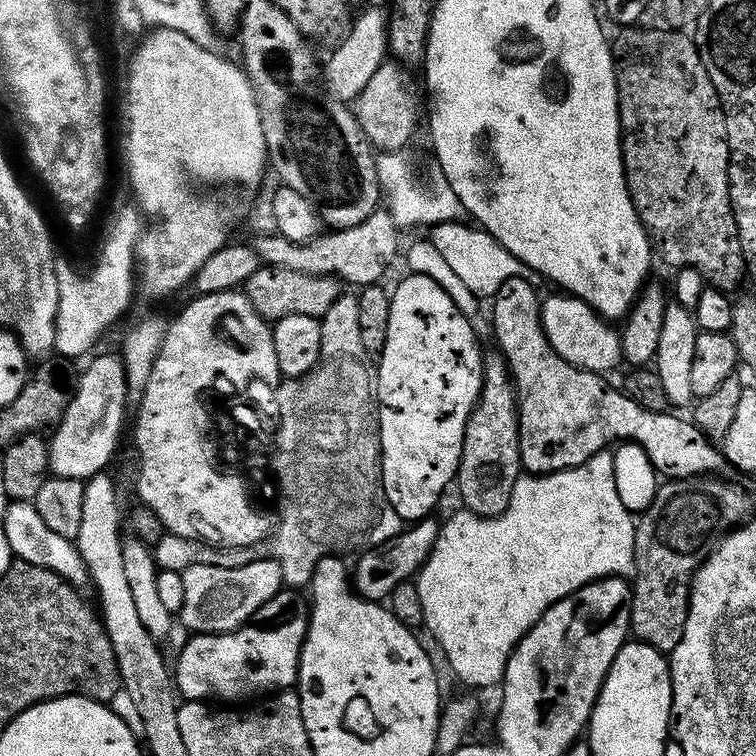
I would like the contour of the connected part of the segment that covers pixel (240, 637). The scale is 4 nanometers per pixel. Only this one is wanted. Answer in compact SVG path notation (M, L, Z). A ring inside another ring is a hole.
M296 590L276 592L256 611L251 622L241 624L234 632L189 635L176 664L174 660L177 693L185 701L208 702L213 699L211 696L221 696L221 701L236 702L239 696L252 696L255 692L291 689L298 680L300 647L308 632L310 608L300 601L300 595Z

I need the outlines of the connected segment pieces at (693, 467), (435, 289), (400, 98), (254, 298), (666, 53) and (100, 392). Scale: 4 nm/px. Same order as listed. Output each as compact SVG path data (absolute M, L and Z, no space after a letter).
M510 278L506 282L502 282L502 286L496 291L495 296L491 297L492 304L492 332L496 335L495 347L498 349L504 361L508 363L508 369L512 371L512 383L516 386L516 402L520 410L520 463L523 471L528 474L543 474L546 472L561 472L567 468L578 466L582 462L586 462L594 454L598 454L605 446L615 445L617 442L631 442L642 446L642 450L646 450L646 458L650 458L650 462L654 466L654 470L661 477L668 480L689 480L692 476L707 476L709 474L723 473L726 468L726 461L723 451L713 441L709 440L706 434L702 434L702 430L698 430L698 426L691 419L683 420L680 416L675 416L675 411L665 410L655 412L654 410L644 409L638 402L631 399L619 387L611 388L608 384L603 384L601 377L595 372L587 372L578 366L574 366L570 362L566 362L557 354L550 346L550 342L546 338L546 334L542 330L542 322L540 321L540 301L541 297L536 296L536 292L532 289L531 279L528 278Z
M413 272L405 275L405 280L400 280L396 284L396 289L391 289L390 295L390 326L386 326L386 346L378 358L378 371L376 373L376 385L378 386L380 404L380 451L381 451L381 491L387 505L397 512L404 522L415 522L429 517L433 512L432 508L437 504L444 490L455 481L457 467L460 465L462 438L465 437L465 426L468 416L475 406L476 400L480 397L480 387L482 386L482 370L484 369L484 358L482 347L476 341L476 332L472 329L472 320L458 310L458 306L434 282L434 278L426 278L422 274Z
M385 62L374 70L370 82L354 101L356 120L362 126L373 149L397 152L407 149L408 139L416 132L416 100L408 93L408 76L396 62Z
M265 264L259 266L244 283L245 296L256 312L269 322L275 322L292 313L321 319L343 292L343 283L337 277L306 274L288 267Z
M628 26L611 41L612 58L616 65L616 97L620 111L620 153L624 159L624 177L628 183L628 193L634 202L634 210L642 222L644 232L650 241L650 247L657 257L660 256L672 267L672 270L692 267L715 291L732 294L736 287L746 280L746 269L742 258L742 242L738 242L738 226L734 222L730 190L728 189L728 135L724 121L724 108L720 104L718 94L714 90L714 82L710 82L710 74L706 74L706 66L702 62L696 41L687 31L664 28L640 28Z
M93 355L84 373L78 376L74 384L71 400L66 406L66 414L60 419L50 436L48 445L48 466L52 476L65 476L75 480L88 480L94 474L105 471L120 444L120 426L124 422L124 406L129 403L128 383L123 359L116 356Z

